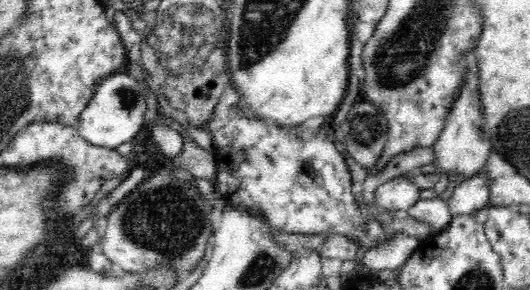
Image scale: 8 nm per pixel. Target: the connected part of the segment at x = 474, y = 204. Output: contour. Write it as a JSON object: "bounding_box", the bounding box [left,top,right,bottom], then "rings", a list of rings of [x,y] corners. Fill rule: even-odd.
{"bounding_box":[448,170,490,214],"rings":[[[482,170],[468,176],[456,188],[448,200],[452,214],[476,214],[478,210],[490,206],[490,176]]]}

